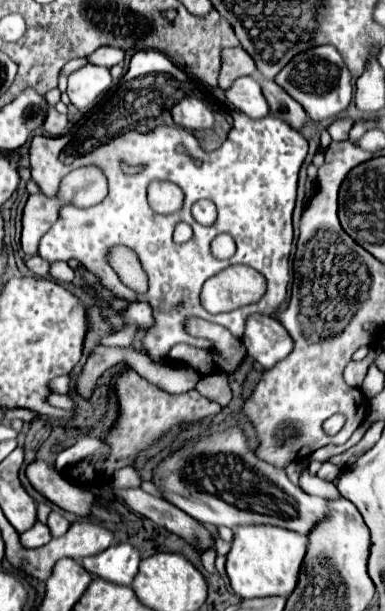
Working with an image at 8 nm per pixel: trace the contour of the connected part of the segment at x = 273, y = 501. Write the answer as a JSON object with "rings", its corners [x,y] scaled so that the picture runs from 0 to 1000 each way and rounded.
{"rings":[[[590,702],[584,709],[491,725],[444,741],[403,768],[397,787],[439,823],[527,859],[548,856],[600,866],[621,859],[709,859],[803,876],[855,840],[844,817],[797,810],[777,794],[745,784],[740,771],[719,771],[668,751],[626,702]]]}

